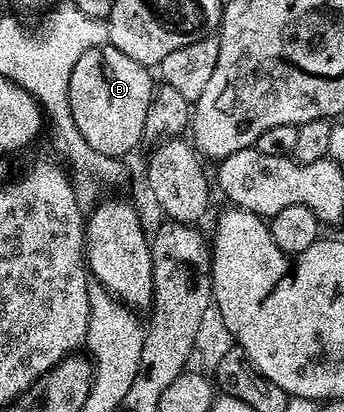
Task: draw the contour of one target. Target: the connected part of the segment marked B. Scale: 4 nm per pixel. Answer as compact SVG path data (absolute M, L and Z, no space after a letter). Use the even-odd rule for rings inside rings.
M99 45L78 63L74 63L74 71L70 75L70 87L68 88L68 106L74 115L74 123L78 123L78 131L82 131L82 139L94 147L94 151L102 151L107 157L127 158L127 153L144 139L144 128L146 127L146 111L150 111L152 94L154 92L154 77L150 74L149 66L130 59L130 55L122 55L118 47L113 45Z

